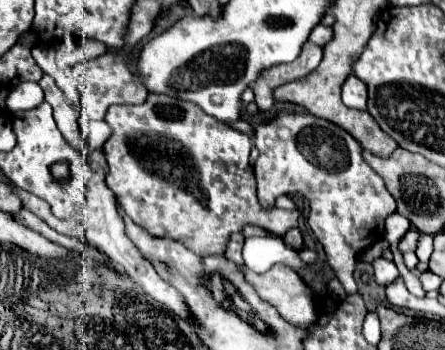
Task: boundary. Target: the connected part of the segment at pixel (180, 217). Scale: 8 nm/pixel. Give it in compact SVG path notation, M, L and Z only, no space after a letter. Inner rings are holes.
M150 93L142 105L114 105L108 109L106 123L114 131L104 143L104 155L110 165L106 183L114 191L126 215L146 233L180 241L198 255L222 255L230 235L240 231L244 225L258 225L272 233L286 233L292 227L298 227L298 211L284 211L276 207L266 211L260 207L254 171L248 163L252 149L250 137L206 115L198 105L168 95Z

